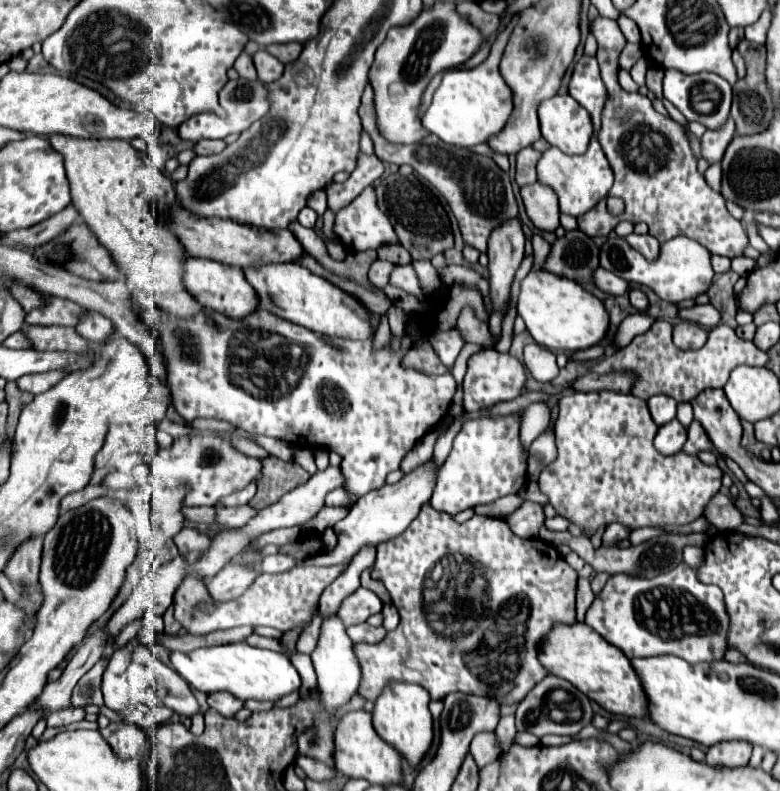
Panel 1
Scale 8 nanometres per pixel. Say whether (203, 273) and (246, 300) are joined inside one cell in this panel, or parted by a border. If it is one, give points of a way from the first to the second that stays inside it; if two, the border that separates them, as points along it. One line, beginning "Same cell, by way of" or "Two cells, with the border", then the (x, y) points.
Same cell, by way of (219, 276), (241, 302)

